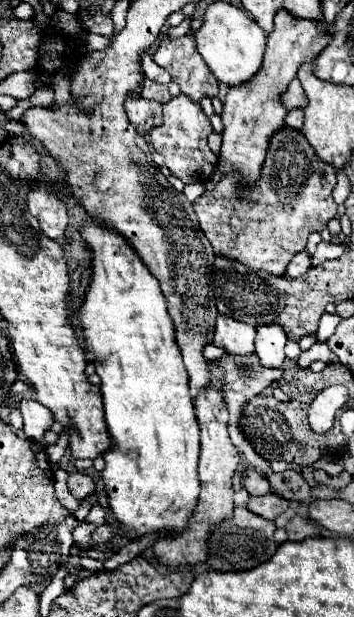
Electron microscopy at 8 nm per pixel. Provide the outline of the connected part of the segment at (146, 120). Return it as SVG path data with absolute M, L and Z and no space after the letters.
M132 99L126 101L126 113L134 129L142 135L150 133L154 127L162 125L162 105L156 101L146 99Z

